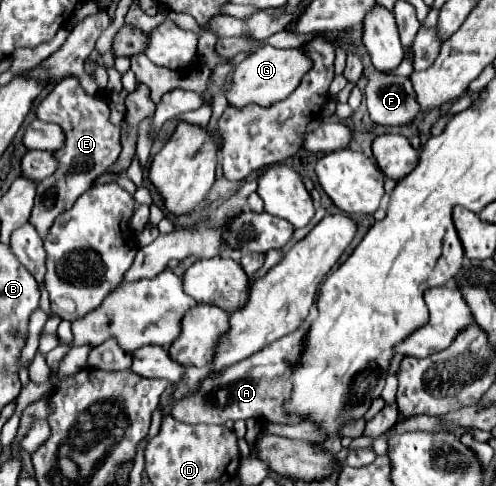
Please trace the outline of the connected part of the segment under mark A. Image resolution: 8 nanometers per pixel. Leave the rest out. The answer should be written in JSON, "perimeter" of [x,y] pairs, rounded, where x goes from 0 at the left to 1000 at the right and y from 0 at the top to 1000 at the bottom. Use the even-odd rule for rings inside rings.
{"perimeter":[[[607,671],[595,683],[563,695],[534,720],[510,728],[506,737],[450,757],[446,765],[421,770],[417,778],[409,778],[409,790],[401,790],[401,802],[393,811],[349,827],[345,856],[373,872],[454,872],[458,864],[498,860],[530,860],[554,872],[603,872],[603,856],[571,848],[571,827],[587,802],[587,761],[571,749],[571,741],[599,737],[615,687],[619,671]]]}

